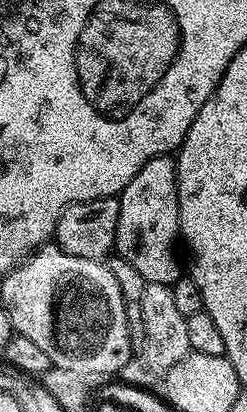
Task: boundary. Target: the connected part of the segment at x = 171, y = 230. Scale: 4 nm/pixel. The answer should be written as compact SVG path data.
M170 155L152 157L128 181L122 194L117 196L118 201L118 224L116 225L116 237L114 246L117 258L128 261L144 277L147 283L168 283L173 285L183 274L184 267L178 264L178 251L174 246L179 246L180 232L178 230L178 169L175 160Z

